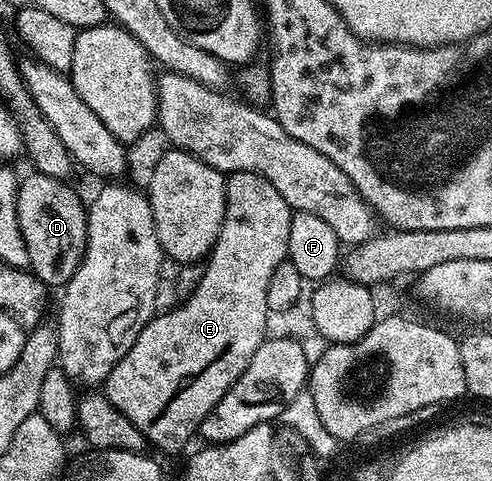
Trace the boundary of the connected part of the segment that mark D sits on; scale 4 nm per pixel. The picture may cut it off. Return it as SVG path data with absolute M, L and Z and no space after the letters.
M37 171L31 175L21 179L18 190L18 226L22 226L22 239L26 241L26 250L30 253L28 268L43 284L63 286L78 270L88 245L88 209L85 201L80 201L79 194L71 188L71 183L55 180Z

